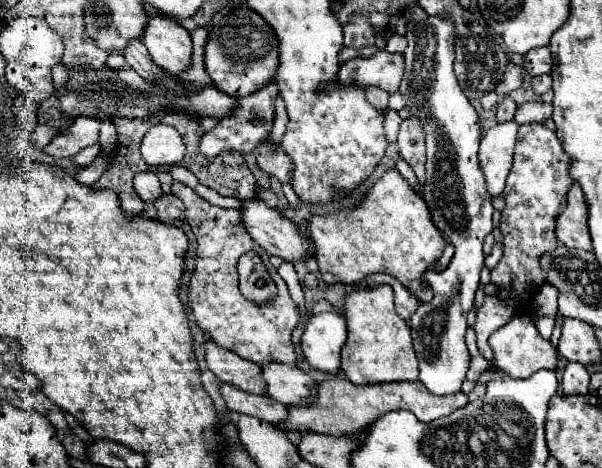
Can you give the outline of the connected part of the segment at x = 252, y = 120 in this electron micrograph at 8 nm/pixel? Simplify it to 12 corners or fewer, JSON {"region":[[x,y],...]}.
{"region":[[278,85],[238,99],[202,135],[206,157],[250,153],[272,131]]}

